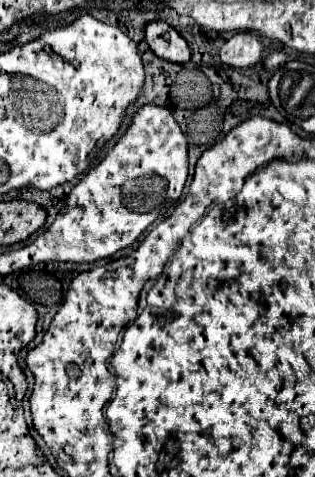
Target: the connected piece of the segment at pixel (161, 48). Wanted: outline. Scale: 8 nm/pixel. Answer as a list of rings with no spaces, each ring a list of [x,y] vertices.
[[[151,22],[145,28],[145,40],[149,48],[155,52],[155,56],[175,62],[175,64],[187,64],[191,60],[191,50],[187,42],[165,22]]]

